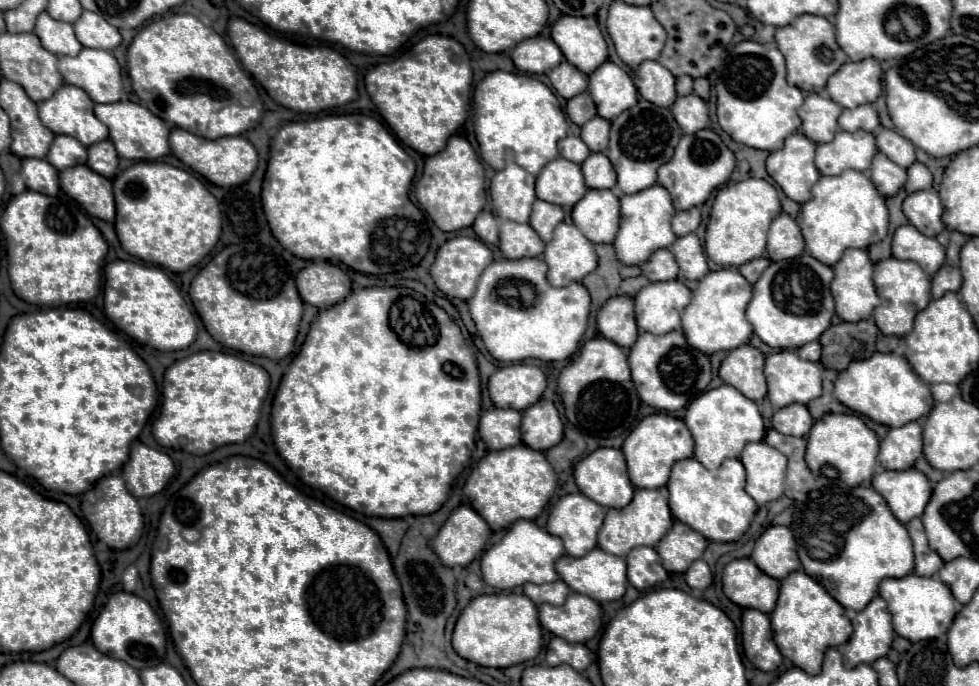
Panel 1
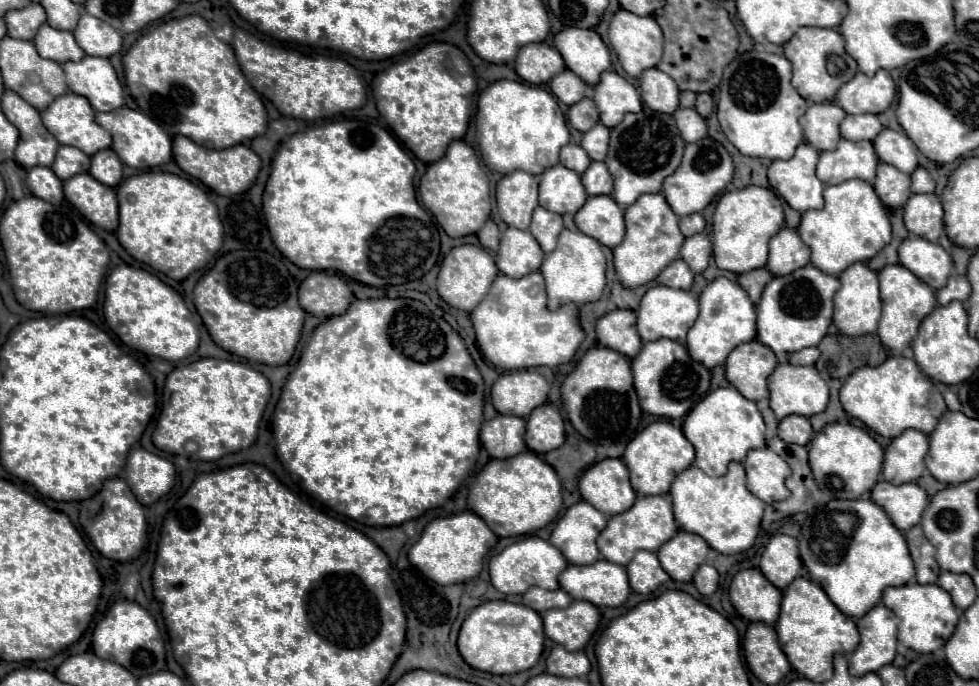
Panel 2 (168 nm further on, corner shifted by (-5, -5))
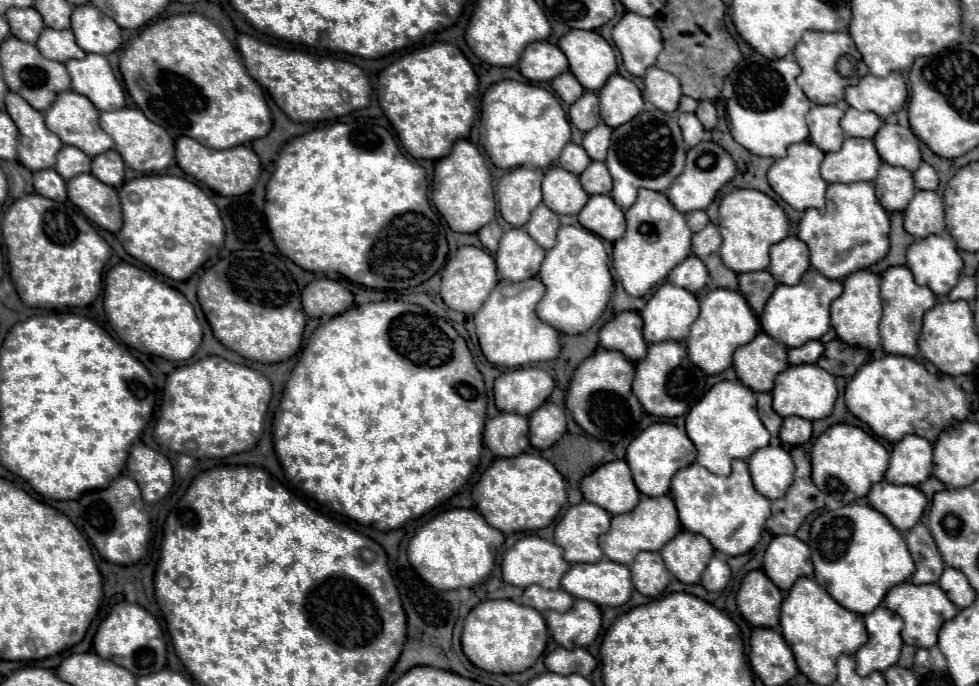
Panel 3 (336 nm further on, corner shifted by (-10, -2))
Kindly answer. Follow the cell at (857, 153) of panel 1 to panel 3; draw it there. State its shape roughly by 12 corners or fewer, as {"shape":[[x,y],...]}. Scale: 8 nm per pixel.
{"shape":[[846,138],[822,162],[826,182],[872,182],[882,160],[872,140]]}

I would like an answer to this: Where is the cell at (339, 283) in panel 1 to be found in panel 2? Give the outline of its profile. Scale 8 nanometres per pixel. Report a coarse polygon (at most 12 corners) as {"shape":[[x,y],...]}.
{"shape":[[315,271],[299,303],[317,317],[345,313],[353,299],[339,275]]}

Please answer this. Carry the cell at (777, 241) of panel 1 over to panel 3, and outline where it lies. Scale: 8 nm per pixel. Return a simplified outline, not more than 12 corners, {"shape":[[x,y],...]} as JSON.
{"shape":[[796,236],[770,248],[768,272],[778,284],[800,282],[810,250]]}

